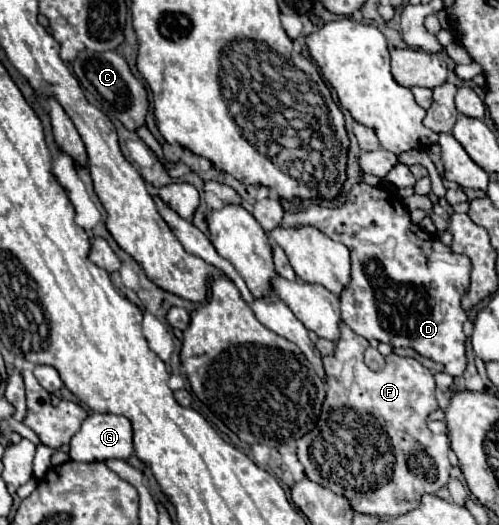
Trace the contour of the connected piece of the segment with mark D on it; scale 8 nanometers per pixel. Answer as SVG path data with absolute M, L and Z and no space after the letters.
M356 184L346 196L342 206L306 206L296 214L284 214L280 226L300 228L314 226L332 240L342 242L350 250L352 258L352 284L342 292L340 308L344 322L366 340L378 340L384 344L414 348L420 356L426 356L444 366L450 376L462 376L466 370L466 334L462 324L466 312L460 304L468 292L472 264L468 256L456 254L450 246L438 242L438 236L430 236L426 230L410 220L410 212L386 188Z

